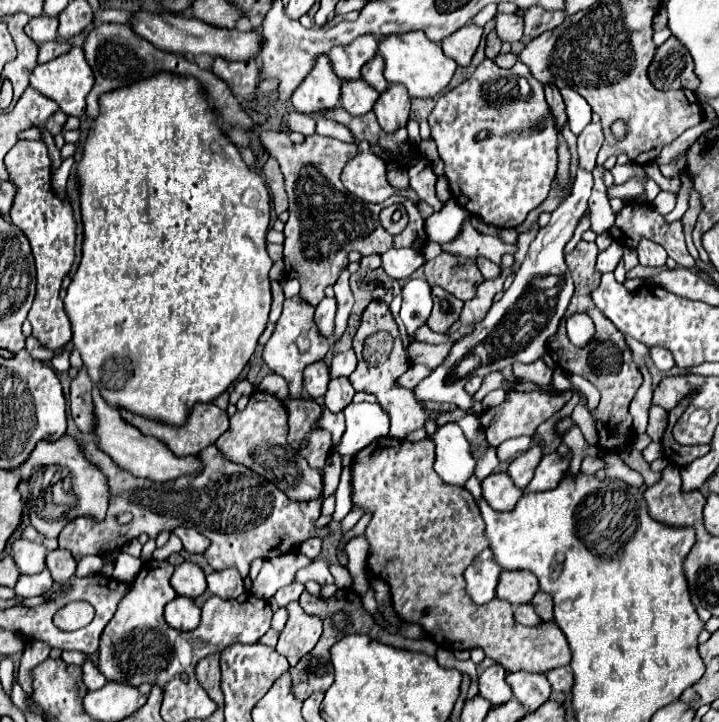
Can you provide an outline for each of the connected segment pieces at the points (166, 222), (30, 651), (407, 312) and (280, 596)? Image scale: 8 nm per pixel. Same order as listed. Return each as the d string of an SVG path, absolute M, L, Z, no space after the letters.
M161 72L149 80L141 80L133 86L117 88L101 96L101 116L93 122L87 136L83 156L79 162L81 184L81 214L85 226L83 258L67 288L65 310L73 330L73 346L79 350L87 374L95 386L99 386L105 402L117 410L129 410L137 416L157 420L169 426L183 426L196 402L209 403L219 398L241 374L245 364L255 352L257 340L263 334L269 308L269 270L271 258L265 252L265 234L269 226L269 192L263 176L255 174L241 160L239 150L231 144L217 122L217 116L209 112L209 102L201 94L201 86L195 78L173 76Z
M33 642L25 646L19 666L19 684L23 690L29 694L29 678L31 678L31 670L43 662L49 656L49 646L43 642Z
M419 278L419 280L409 280L405 286L403 286L403 304L401 304L401 320L405 322L405 328L407 328L407 334L409 334L409 340L413 340L413 334L419 326L425 324L429 312L431 312L431 306L433 306L433 300L431 300L431 286L427 284L427 280Z
M293 582L293 584L289 584L289 586L283 586L283 588L279 588L279 590L275 592L275 596L273 596L269 602L277 604L277 606L285 606L285 604L289 604L289 602L297 600L304 590L305 586L303 584L299 584L299 582Z

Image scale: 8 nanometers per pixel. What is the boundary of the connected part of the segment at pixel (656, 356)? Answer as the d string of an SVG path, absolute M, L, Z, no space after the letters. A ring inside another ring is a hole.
M653 348L653 350L651 350L651 360L653 360L655 366L657 366L659 370L663 370L663 372L667 372L667 370L671 370L671 368L675 366L673 356L671 356L671 352L669 352L667 348Z

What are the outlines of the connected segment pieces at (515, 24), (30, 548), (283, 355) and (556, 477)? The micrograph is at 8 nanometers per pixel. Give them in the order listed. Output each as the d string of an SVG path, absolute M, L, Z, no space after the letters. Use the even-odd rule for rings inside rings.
M497 14L495 30L501 42L517 42L523 36L523 18L515 14Z
M19 538L13 542L11 552L13 552L13 560L21 574L37 574L45 570L47 550L39 542Z
M299 296L285 298L281 318L275 324L275 332L263 348L265 364L271 368L271 372L275 372L287 380L291 396L301 396L303 368L317 360L323 360L323 356L329 352L329 340L323 338L321 332L317 332L313 312L315 312L315 308L307 302L303 302Z
M557 452L555 454L547 454L543 456L543 460L539 462L537 470L535 470L535 476L533 480L525 486L525 494L529 492L543 492L543 490L553 490L561 478L563 478L563 472L569 468L569 460L559 456Z

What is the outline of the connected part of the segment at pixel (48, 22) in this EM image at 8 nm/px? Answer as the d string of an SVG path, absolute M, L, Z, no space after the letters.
M39 16L39 18L29 20L29 24L25 26L25 34L31 40L35 40L35 44L43 44L49 40L57 40L57 26L59 26L57 18Z

